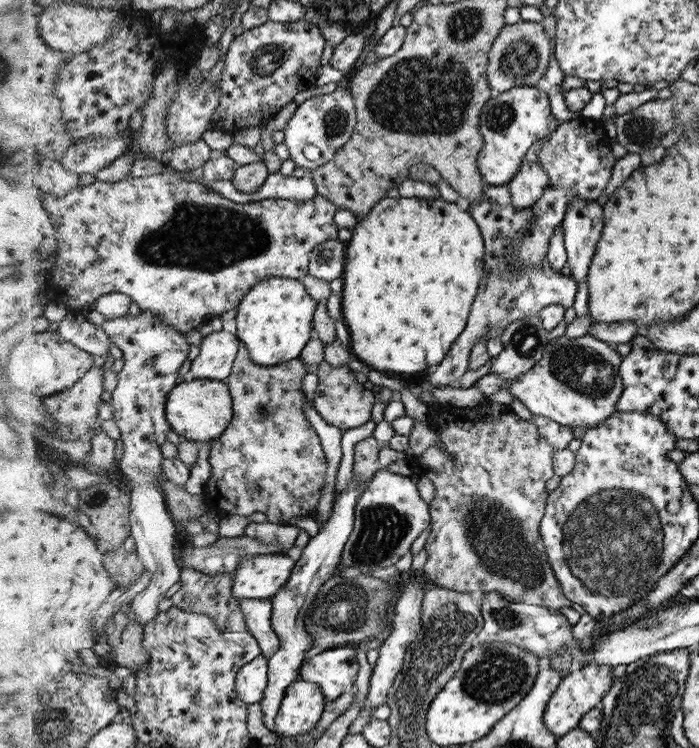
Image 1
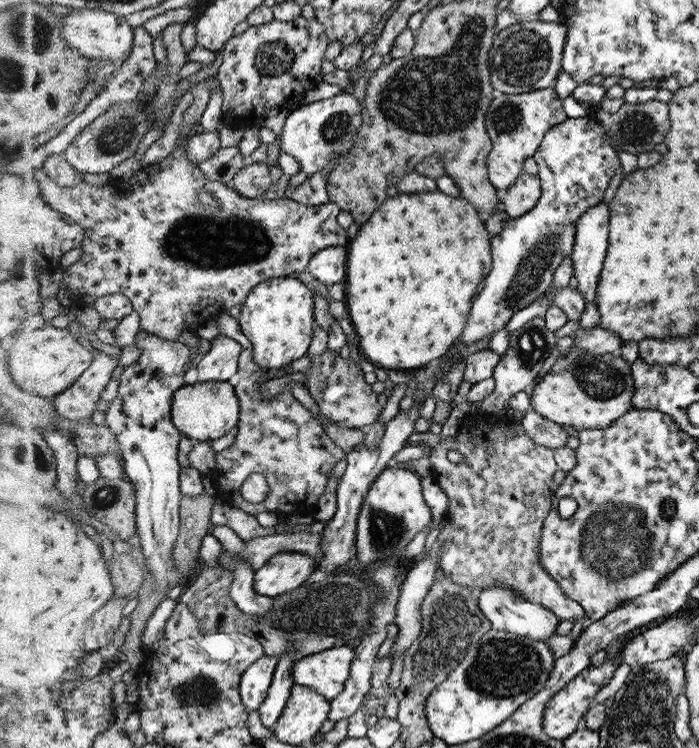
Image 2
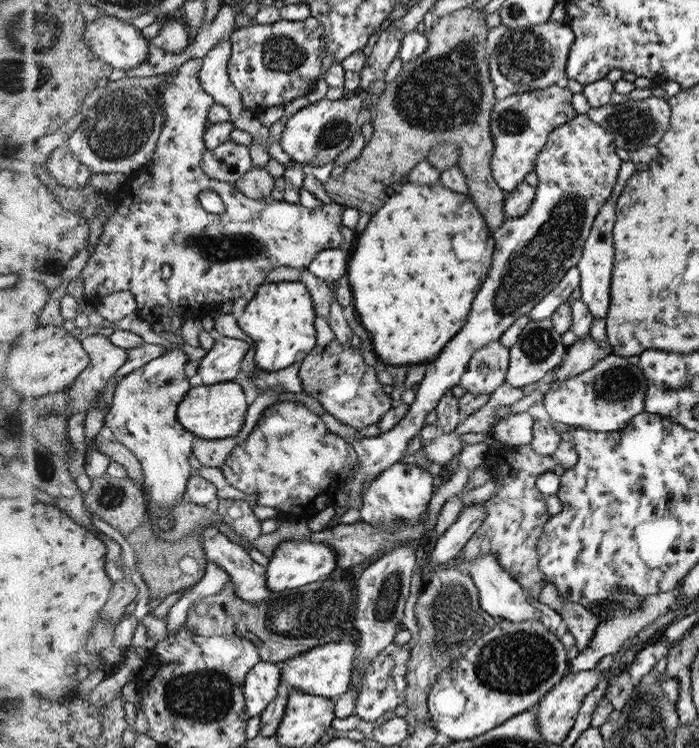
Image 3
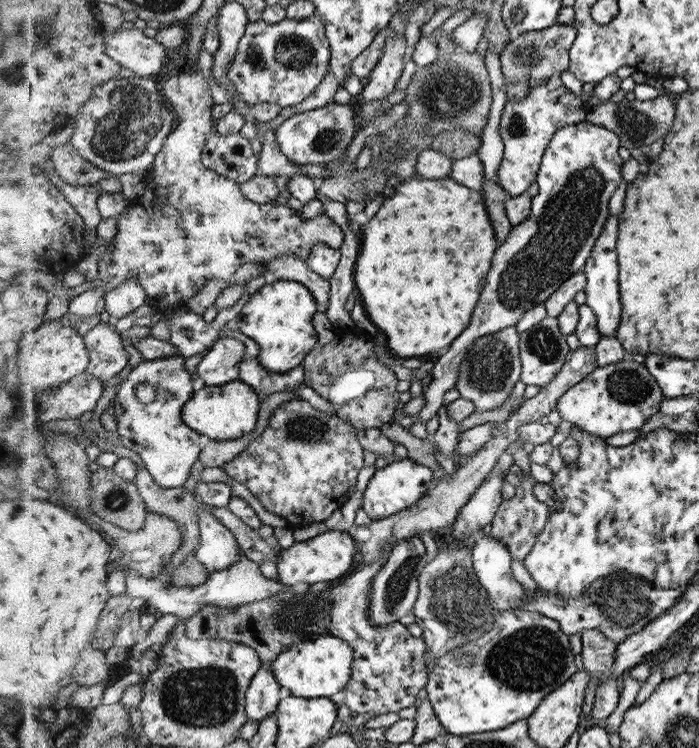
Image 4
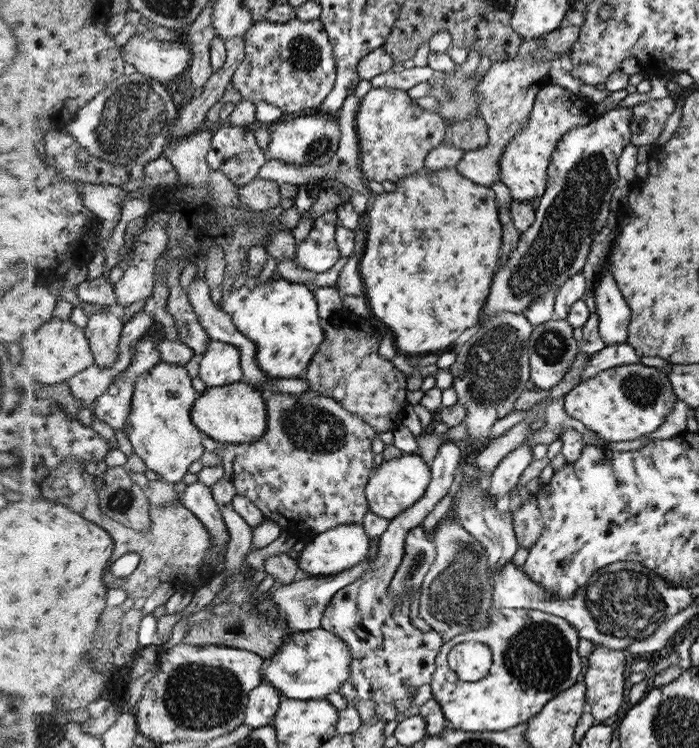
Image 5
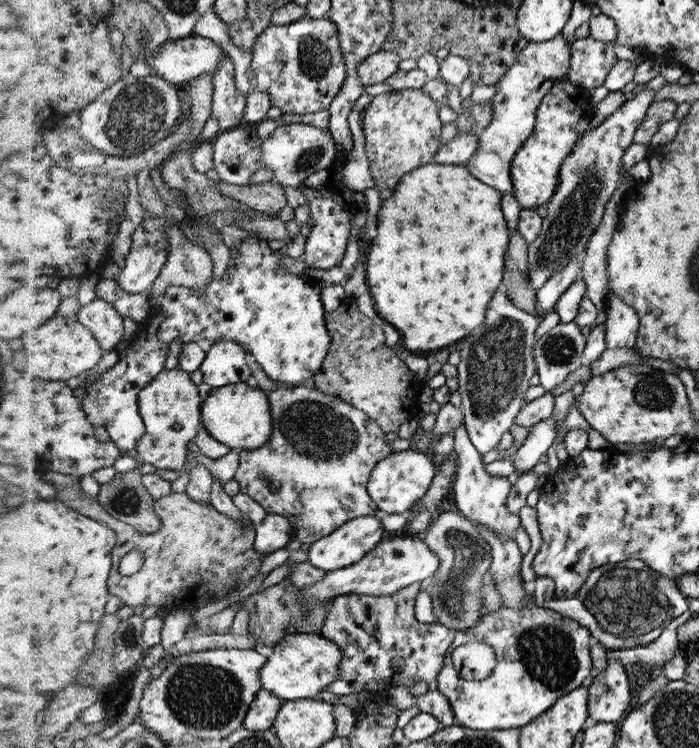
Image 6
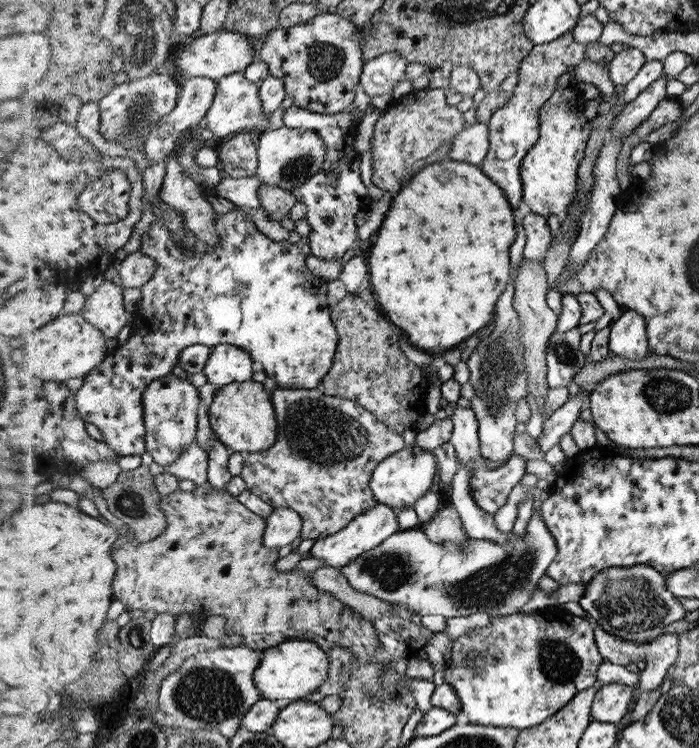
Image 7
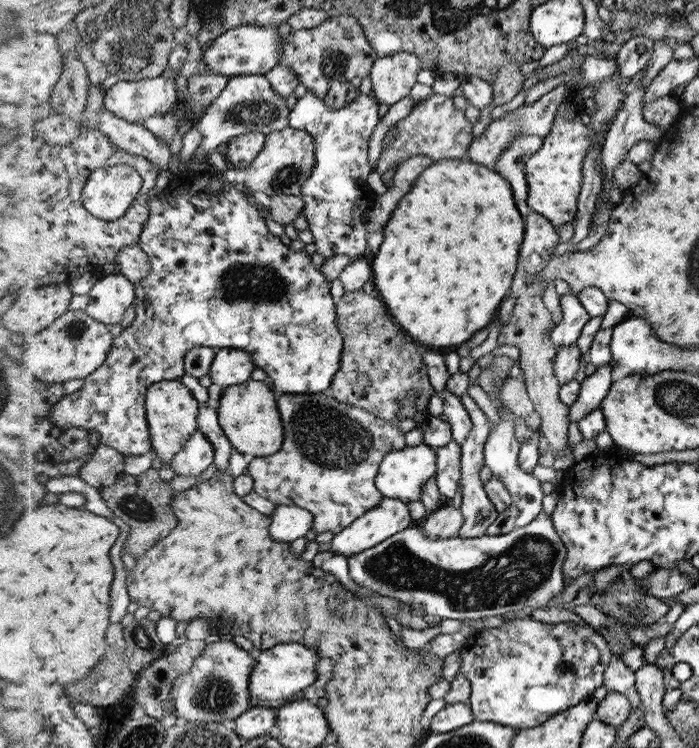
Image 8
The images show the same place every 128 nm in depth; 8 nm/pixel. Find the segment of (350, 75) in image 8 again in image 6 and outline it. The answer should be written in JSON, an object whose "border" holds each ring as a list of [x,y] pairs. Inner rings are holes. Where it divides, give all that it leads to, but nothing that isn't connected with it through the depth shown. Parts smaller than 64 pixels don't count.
{"border":[[[304,17],[296,22],[278,27],[272,25],[255,44],[253,48],[250,82],[254,91],[266,92],[272,95],[272,106],[280,108],[283,113],[312,114],[331,108],[331,104],[339,96],[343,82],[347,78],[347,65],[343,60],[342,42],[339,28],[328,17],[310,19]]]}

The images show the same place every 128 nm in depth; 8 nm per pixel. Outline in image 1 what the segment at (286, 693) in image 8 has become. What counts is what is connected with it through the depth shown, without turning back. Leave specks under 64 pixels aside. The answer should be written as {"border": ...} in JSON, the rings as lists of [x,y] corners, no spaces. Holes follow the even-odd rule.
{"border":[[[358,646],[334,647],[308,658],[301,666],[300,680],[320,686],[327,701],[335,701],[355,688],[359,671]]]}

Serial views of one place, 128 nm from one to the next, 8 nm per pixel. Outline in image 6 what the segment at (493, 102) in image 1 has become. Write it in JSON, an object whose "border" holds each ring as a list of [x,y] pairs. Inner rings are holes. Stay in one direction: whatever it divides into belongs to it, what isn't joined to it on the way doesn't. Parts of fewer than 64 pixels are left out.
{"border":[[[560,80],[544,96],[537,110],[536,124],[532,134],[520,147],[510,164],[511,181],[515,199],[524,209],[536,209],[541,204],[548,204],[558,184],[560,165],[573,151],[576,141],[591,128],[592,116],[589,89]]]}

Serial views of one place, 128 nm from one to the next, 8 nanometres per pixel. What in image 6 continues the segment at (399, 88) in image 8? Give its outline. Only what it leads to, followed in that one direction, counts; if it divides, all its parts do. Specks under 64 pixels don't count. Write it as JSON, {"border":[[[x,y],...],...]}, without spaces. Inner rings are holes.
{"border":[[[380,50],[367,57],[357,66],[357,73],[364,88],[370,84],[386,82],[398,70],[398,62],[400,62],[399,55],[392,51]]]}

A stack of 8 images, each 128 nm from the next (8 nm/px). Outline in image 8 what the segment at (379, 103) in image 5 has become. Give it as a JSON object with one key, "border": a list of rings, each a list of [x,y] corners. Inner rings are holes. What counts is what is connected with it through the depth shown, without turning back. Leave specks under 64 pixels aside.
{"border":[[[434,94],[424,102],[417,102],[410,114],[391,128],[393,139],[380,155],[376,173],[382,175],[401,162],[418,155],[428,156],[435,161],[465,158],[467,146],[473,139],[471,129],[472,124],[464,115],[464,111],[454,107],[453,98],[444,94]]]}

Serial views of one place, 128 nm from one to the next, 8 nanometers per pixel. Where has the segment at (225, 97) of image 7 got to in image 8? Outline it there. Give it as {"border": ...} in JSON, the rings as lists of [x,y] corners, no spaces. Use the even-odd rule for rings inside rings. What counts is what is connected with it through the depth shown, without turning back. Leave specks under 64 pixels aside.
{"border":[[[266,74],[262,75],[238,75],[232,77],[224,93],[213,103],[213,105],[205,113],[204,117],[196,125],[205,136],[202,146],[195,154],[196,160],[200,162],[208,162],[211,154],[216,152],[220,146],[230,144],[235,138],[248,133],[264,133],[272,134],[274,131],[282,130],[289,126],[291,108],[288,108],[286,99],[276,95],[276,90],[272,86],[271,80]]]}

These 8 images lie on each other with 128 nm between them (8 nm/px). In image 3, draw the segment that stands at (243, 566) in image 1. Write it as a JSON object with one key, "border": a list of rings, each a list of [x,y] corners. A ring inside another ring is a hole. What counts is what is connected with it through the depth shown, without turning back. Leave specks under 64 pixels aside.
{"border":[[[286,541],[282,542],[273,555],[270,556],[269,589],[271,592],[282,592],[284,589],[299,589],[302,586],[320,582],[330,578],[330,574],[337,567],[335,550],[331,549],[326,542]]]}

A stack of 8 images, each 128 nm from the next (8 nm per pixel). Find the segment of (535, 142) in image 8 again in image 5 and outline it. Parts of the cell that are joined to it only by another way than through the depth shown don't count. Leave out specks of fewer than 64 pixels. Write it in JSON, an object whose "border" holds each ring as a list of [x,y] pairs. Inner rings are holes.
{"border":[[[524,40],[517,56],[512,60],[492,63],[490,69],[483,76],[477,86],[479,114],[487,124],[489,141],[486,146],[476,151],[467,151],[463,160],[455,168],[464,178],[482,186],[491,187],[493,182],[499,181],[500,155],[509,140],[516,136],[529,121],[536,94],[545,86],[552,84],[548,80],[548,72],[552,68],[553,60],[541,60],[543,46],[538,40]]]}

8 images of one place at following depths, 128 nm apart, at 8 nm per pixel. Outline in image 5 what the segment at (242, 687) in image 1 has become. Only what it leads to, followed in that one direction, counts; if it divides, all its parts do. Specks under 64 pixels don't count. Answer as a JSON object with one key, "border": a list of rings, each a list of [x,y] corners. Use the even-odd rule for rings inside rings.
{"border":[[[264,680],[251,692],[246,724],[253,726],[254,729],[272,725],[280,704],[282,702],[279,690],[268,680]]]}

